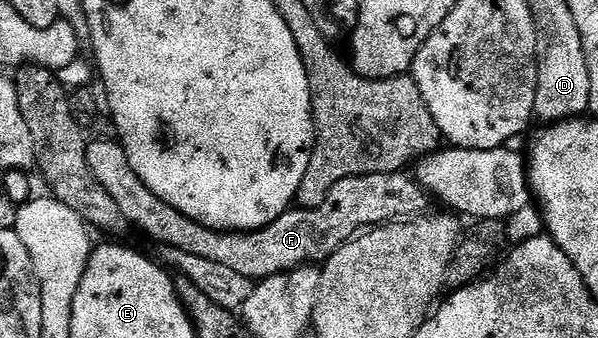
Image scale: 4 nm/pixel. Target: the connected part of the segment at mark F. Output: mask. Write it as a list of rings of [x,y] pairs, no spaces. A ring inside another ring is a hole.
[[[114,138],[111,139],[99,139],[96,143],[94,141],[88,142],[87,160],[89,161],[89,169],[93,169],[93,177],[97,177],[97,181],[101,181],[101,185],[105,185],[109,197],[113,197],[113,201],[117,201],[117,206],[121,208],[121,213],[126,217],[128,224],[132,228],[140,227],[149,238],[156,239],[156,244],[164,247],[175,247],[185,253],[193,253],[193,257],[205,257],[205,261],[214,261],[217,265],[225,265],[229,269],[233,269],[233,273],[241,273],[241,277],[252,281],[268,279],[274,275],[292,271],[297,267],[322,265],[326,263],[329,256],[337,253],[337,249],[350,243],[360,233],[396,221],[417,219],[421,215],[428,214],[429,211],[429,207],[427,207],[428,192],[424,191],[410,174],[397,171],[393,173],[369,173],[368,175],[350,175],[337,181],[333,185],[333,189],[329,189],[329,193],[325,197],[325,201],[321,201],[321,205],[317,205],[313,209],[286,211],[284,215],[277,217],[277,221],[273,221],[256,231],[214,231],[181,213],[177,213],[177,209],[173,209],[173,205],[161,201],[161,197],[154,195],[145,185],[145,181],[141,181],[141,177],[137,177],[137,173],[133,173],[133,165],[129,165],[129,157],[125,153],[123,144]]]

